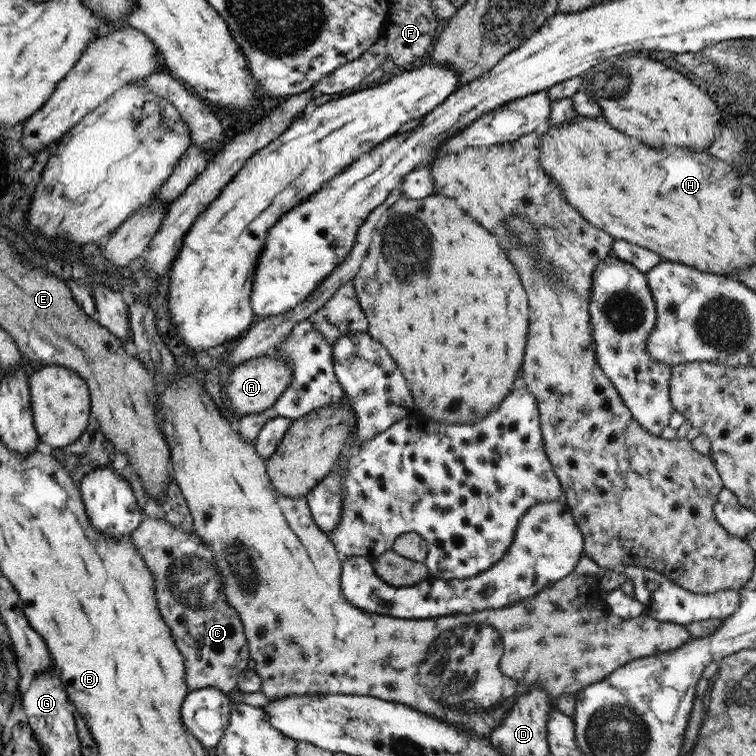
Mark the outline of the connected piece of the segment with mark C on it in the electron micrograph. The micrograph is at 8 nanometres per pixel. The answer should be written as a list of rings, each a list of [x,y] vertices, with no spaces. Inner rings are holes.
[[[143,517],[131,532],[131,542],[153,578],[157,610],[184,658],[188,690],[213,687],[228,693],[236,688],[249,652],[239,616],[223,599],[213,552],[193,531],[183,532],[159,518]]]

